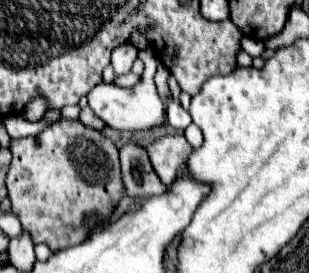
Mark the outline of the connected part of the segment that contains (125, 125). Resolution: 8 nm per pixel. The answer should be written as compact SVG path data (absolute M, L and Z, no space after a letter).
M144 47L138 51L138 57L144 61L144 75L140 85L136 85L136 89L122 89L114 83L110 85L96 85L90 93L88 93L88 105L94 109L94 113L112 129L118 131L140 131L140 129L152 129L152 127L160 127L166 123L166 113L164 113L164 103L156 91L154 85L154 73L160 59L156 57L156 51L152 47Z

